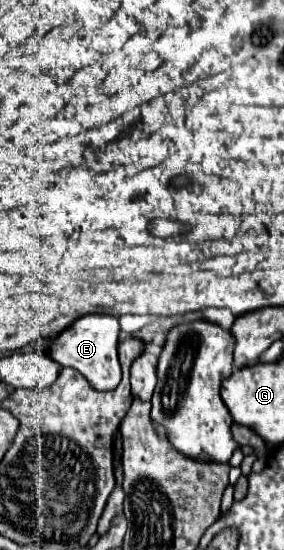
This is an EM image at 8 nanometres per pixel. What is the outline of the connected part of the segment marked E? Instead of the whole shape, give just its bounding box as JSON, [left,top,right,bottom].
[49,314,121,392]

